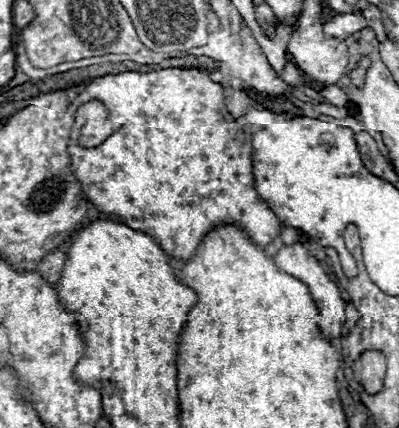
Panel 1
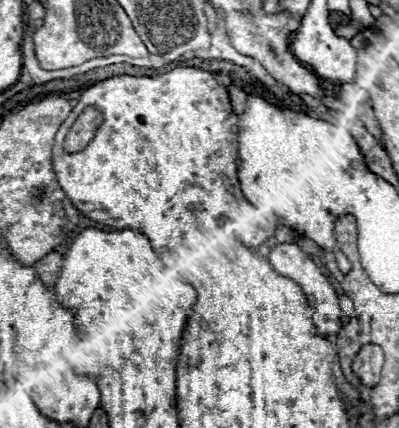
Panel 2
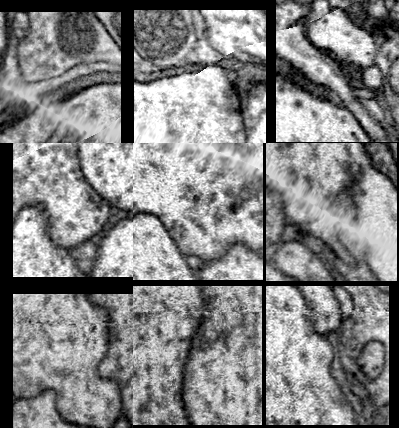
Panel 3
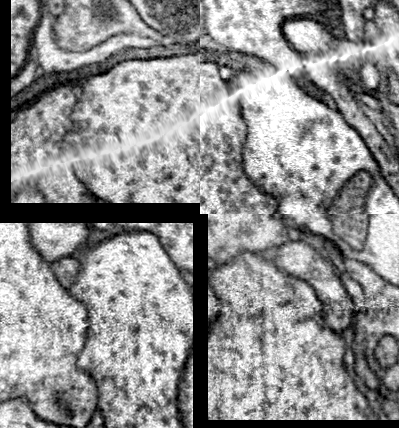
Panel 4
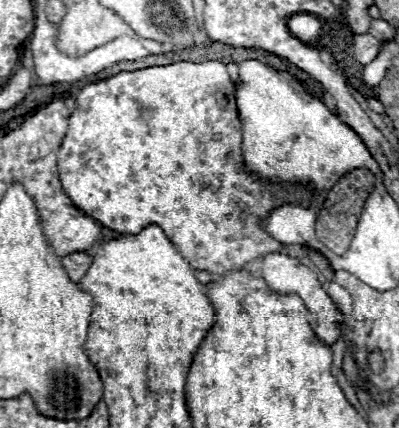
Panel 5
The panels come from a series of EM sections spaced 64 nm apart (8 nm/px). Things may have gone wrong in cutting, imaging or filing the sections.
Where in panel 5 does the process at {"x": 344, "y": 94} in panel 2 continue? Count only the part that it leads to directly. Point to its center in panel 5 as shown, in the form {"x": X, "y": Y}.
{"x": 373, "y": 74}

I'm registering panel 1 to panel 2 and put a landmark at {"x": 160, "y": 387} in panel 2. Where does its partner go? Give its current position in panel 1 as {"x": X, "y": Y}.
{"x": 165, "y": 390}

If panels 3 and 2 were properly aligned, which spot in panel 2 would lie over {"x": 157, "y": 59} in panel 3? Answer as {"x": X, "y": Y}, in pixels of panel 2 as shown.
{"x": 165, "y": 51}

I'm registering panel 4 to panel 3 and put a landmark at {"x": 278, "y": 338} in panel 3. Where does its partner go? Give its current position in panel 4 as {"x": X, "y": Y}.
{"x": 289, "y": 333}

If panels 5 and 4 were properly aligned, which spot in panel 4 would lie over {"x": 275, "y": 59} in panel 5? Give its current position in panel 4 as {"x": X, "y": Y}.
{"x": 270, "y": 63}

